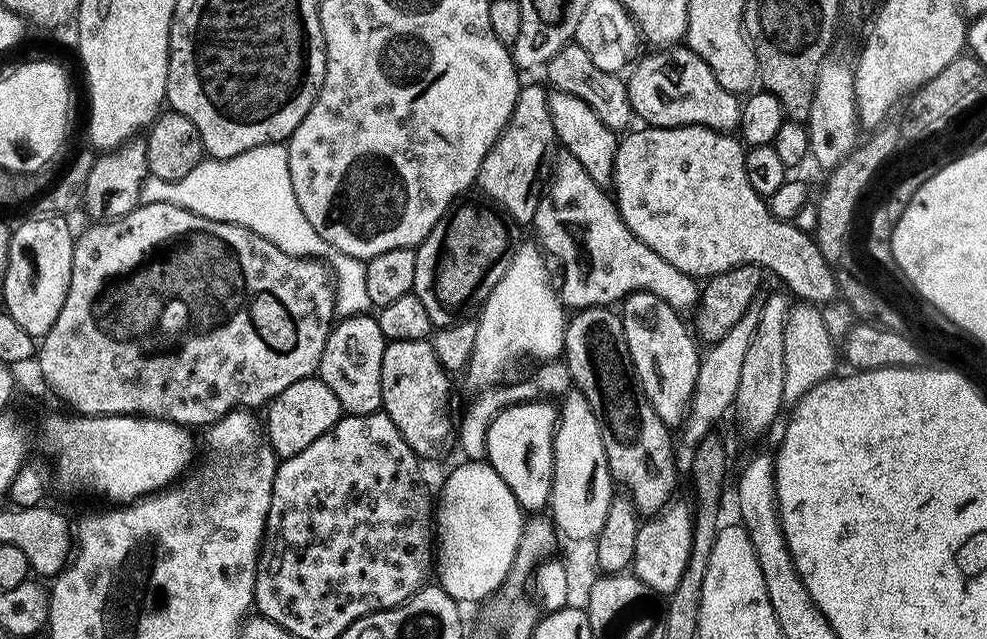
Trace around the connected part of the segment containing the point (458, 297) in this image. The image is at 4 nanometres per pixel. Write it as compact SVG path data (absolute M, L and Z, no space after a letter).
M487 198L468 199L457 199L452 207L442 214L442 218L438 218L438 222L430 230L428 237L416 248L418 267L414 270L412 290L418 298L422 298L422 303L425 304L432 323L437 329L447 328L449 324L457 323L458 317L461 315L459 312L475 296L480 302L486 299L490 290L494 290L494 286L498 286L502 274L506 274L512 256L518 247L517 225L505 215L501 204L494 204Z

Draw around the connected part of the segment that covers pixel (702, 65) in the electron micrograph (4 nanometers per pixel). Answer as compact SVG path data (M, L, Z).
M664 46L652 50L649 56L643 56L627 73L626 83L633 113L639 119L641 116L645 125L677 128L697 124L726 133L741 127L742 104L737 93L725 90L722 82L714 78L710 66L706 66L706 62L702 62L702 58L698 58L698 54L691 52L687 46Z

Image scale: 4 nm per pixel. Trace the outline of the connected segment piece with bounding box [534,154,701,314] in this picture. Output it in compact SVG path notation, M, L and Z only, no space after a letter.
M567 154L555 157L554 167L550 173L550 183L546 191L540 197L540 205L536 211L534 229L535 239L539 247L549 257L556 256L560 263L560 276L558 272L558 291L563 307L568 310L581 308L595 308L597 306L612 306L623 301L624 297L632 292L653 292L658 298L662 298L681 314L688 314L700 303L701 285L697 277L687 276L678 266L670 266L666 258L654 254L646 242L639 240L626 226L626 222L620 217L620 211L616 209L616 201L608 196L605 189L590 174L586 174L586 166L578 162L578 158Z

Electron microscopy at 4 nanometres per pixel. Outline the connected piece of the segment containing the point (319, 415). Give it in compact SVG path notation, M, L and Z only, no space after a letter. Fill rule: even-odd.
M318 378L299 380L294 382L294 386L286 386L286 390L282 390L282 394L275 396L267 405L267 412L266 439L280 460L289 460L294 458L294 454L302 454L310 442L329 432L342 415L338 398L334 398L334 390L330 390L330 386Z

